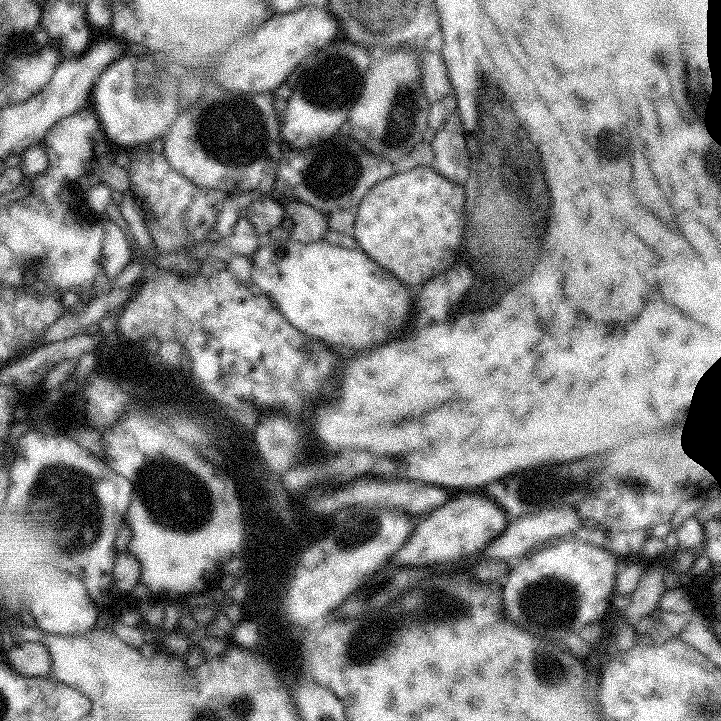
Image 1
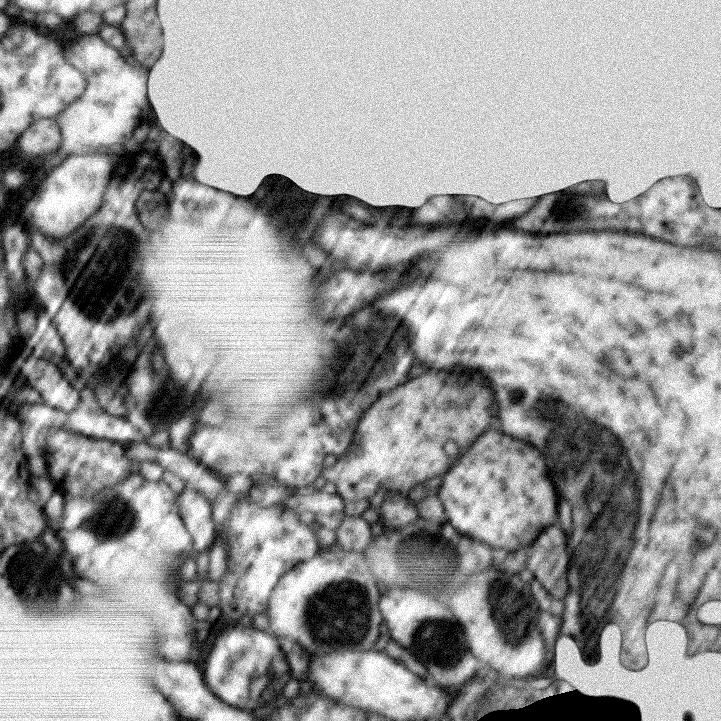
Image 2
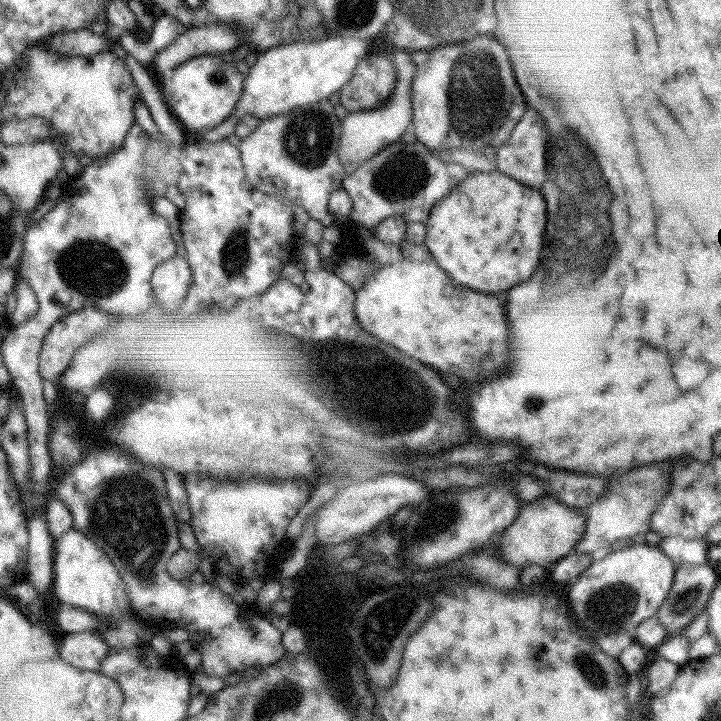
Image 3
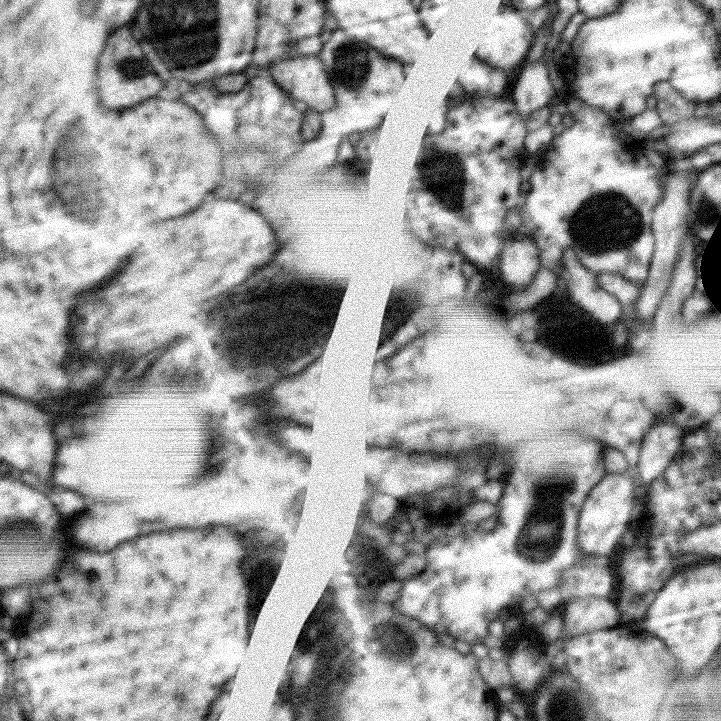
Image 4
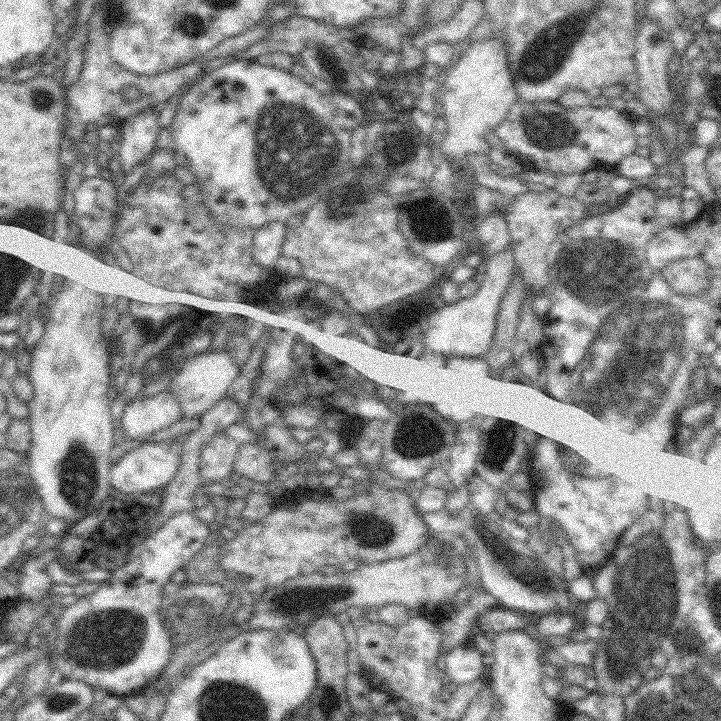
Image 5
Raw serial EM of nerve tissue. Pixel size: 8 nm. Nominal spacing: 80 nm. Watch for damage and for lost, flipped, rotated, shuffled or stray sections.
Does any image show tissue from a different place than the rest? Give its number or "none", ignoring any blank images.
5

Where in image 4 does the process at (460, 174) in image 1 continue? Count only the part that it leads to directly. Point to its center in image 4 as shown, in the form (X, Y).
(126, 77)

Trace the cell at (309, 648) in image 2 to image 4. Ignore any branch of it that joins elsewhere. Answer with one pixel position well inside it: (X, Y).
(371, 93)

